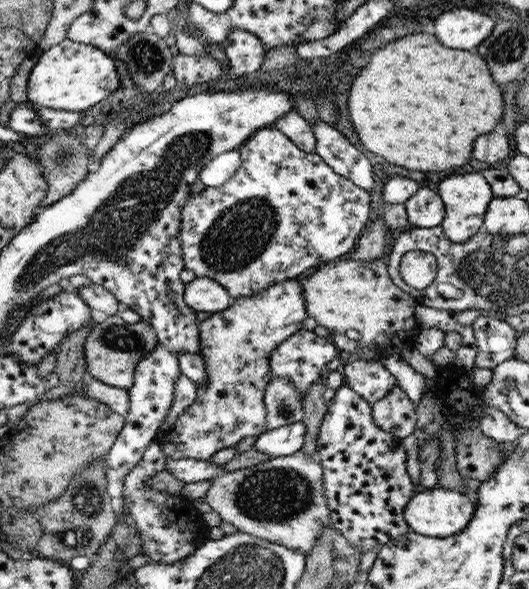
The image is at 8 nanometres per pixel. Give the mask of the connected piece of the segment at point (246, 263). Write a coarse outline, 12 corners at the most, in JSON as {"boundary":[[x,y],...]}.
{"boundary":[[281,130],[181,211],[233,300],[347,255],[370,194]]}

